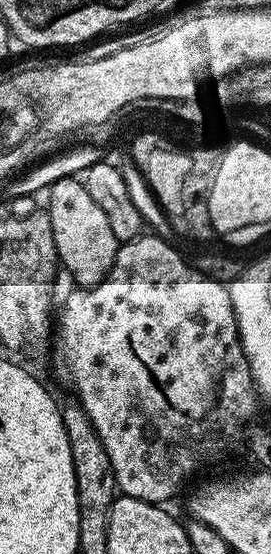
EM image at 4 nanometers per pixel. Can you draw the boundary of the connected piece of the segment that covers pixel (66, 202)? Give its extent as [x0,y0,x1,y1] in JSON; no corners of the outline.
[47,177,119,287]

